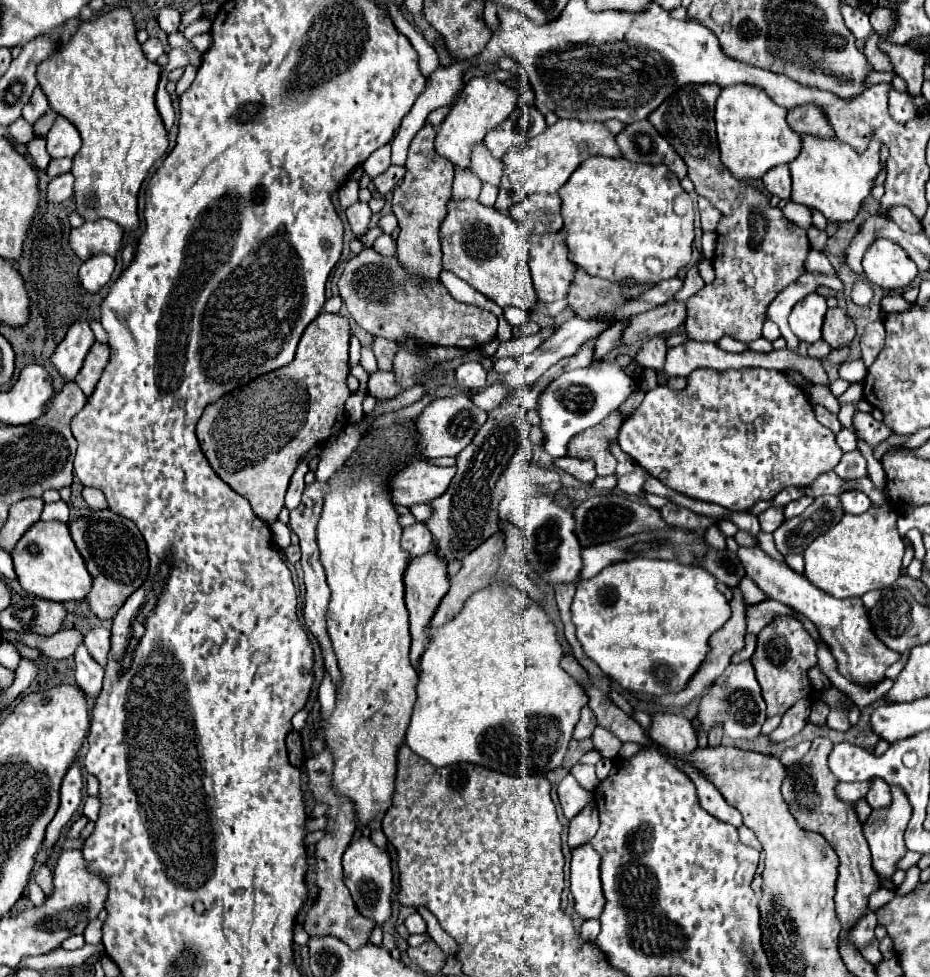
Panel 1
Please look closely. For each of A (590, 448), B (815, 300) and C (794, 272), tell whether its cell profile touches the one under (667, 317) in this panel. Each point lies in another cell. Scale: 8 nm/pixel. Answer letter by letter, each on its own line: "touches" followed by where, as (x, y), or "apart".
A: apart
B: apart
C: touches (686, 312)

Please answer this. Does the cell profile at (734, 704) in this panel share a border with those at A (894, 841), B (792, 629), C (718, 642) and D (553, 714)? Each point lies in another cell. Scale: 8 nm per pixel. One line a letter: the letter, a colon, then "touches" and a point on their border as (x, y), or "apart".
A: apart
B: touches (760, 687)
C: touches (718, 676)
D: apart

